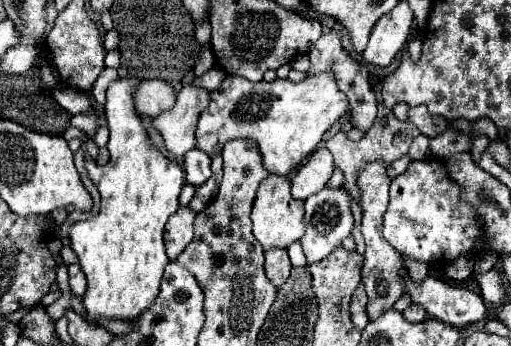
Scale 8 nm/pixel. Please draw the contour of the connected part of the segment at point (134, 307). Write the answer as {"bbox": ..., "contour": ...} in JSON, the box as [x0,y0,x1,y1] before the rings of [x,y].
{"bbox":[69,77,185,321],"contour":[[[125,77],[115,79],[107,89],[107,103],[105,103],[105,115],[107,115],[107,127],[109,127],[109,163],[100,166],[95,163],[89,153],[85,154],[85,167],[89,177],[101,193],[101,209],[99,215],[77,221],[75,227],[69,231],[71,249],[79,257],[79,265],[87,277],[87,293],[83,295],[83,305],[91,319],[123,319],[131,321],[137,319],[139,313],[143,313],[159,293],[159,281],[163,275],[165,265],[169,263],[169,257],[165,253],[163,245],[163,227],[167,219],[179,209],[179,193],[185,183],[183,169],[177,161],[167,159],[149,139],[141,115],[135,109],[133,93],[135,87],[141,85],[143,79],[139,77]]]}

